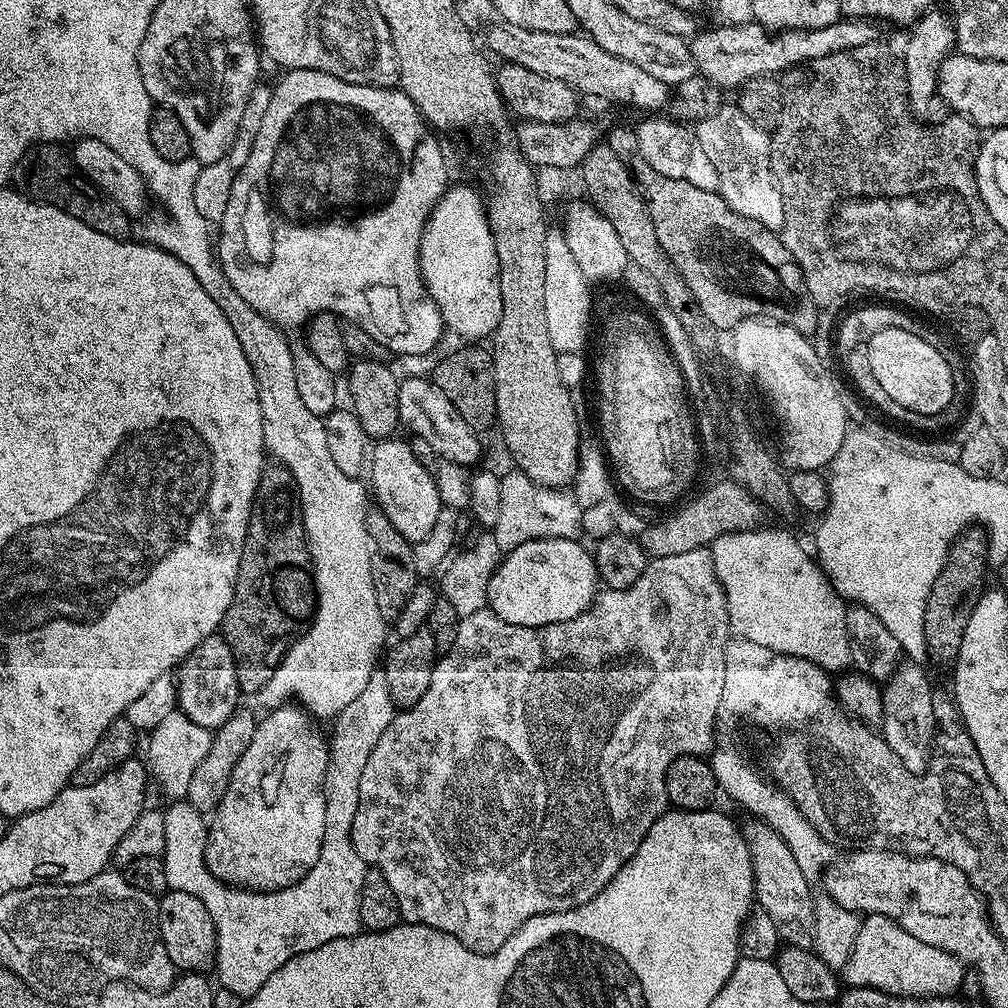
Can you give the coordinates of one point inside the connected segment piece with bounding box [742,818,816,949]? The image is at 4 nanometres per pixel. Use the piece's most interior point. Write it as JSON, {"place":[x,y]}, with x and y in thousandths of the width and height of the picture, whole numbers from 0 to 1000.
{"place":[775,883]}

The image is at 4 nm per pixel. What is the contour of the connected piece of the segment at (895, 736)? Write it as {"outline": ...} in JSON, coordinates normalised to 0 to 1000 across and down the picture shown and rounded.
{"outline":[[[894,658],[880,674],[881,681],[878,680],[875,685],[876,712],[873,727],[899,764],[909,769],[913,769],[921,761],[931,724],[927,687],[918,665],[916,660]]]}

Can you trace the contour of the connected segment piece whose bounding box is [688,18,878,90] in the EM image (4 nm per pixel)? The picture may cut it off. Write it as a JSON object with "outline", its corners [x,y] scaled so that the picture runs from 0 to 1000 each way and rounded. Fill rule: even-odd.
{"outline":[[[834,18],[814,28],[779,28],[767,32],[749,22],[713,27],[703,32],[691,31],[683,40],[683,49],[690,63],[691,72],[715,89],[730,89],[744,77],[777,73],[783,67],[790,67],[808,58],[847,50],[847,46],[868,44],[871,40],[870,25],[861,18]]]}

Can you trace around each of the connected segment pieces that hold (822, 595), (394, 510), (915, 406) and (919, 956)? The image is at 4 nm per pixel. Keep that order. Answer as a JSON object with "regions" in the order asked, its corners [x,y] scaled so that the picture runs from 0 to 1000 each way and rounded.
{"regions":[[[[770,524],[756,525],[714,531],[704,541],[709,567],[721,590],[723,624],[735,635],[749,637],[769,648],[798,652],[822,667],[842,662],[838,594],[825,581],[817,563],[808,558],[809,553],[806,550],[805,553],[784,529]]],[[[397,436],[375,437],[368,441],[367,468],[369,464],[369,484],[367,480],[367,488],[371,493],[372,503],[381,507],[383,514],[387,514],[387,518],[391,518],[391,523],[399,530],[399,534],[403,534],[411,541],[416,536],[424,534],[427,526],[431,526],[431,518],[435,518],[435,510],[438,501],[435,494],[435,482],[431,482],[431,474],[427,474],[423,462],[419,462],[419,458],[415,458],[408,439],[404,436]]],[[[879,325],[867,331],[860,342],[863,367],[867,369],[871,383],[875,383],[892,403],[915,412],[931,412],[942,403],[950,389],[942,363],[913,329]]],[[[863,908],[854,914],[835,970],[844,979],[867,980],[884,988],[912,991],[945,987],[954,974],[954,963],[955,956],[941,944],[912,934],[877,908]]]]}

